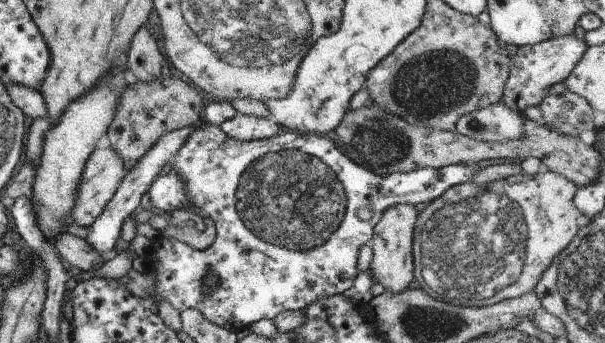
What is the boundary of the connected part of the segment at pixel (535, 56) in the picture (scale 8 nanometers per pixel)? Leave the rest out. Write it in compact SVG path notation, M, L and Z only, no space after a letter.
M574 35L550 38L537 44L517 47L516 53L511 58L508 77L498 102L513 112L517 110L520 114L525 108L539 106L547 96L549 88L557 82L563 82L569 76L587 47L585 41Z

